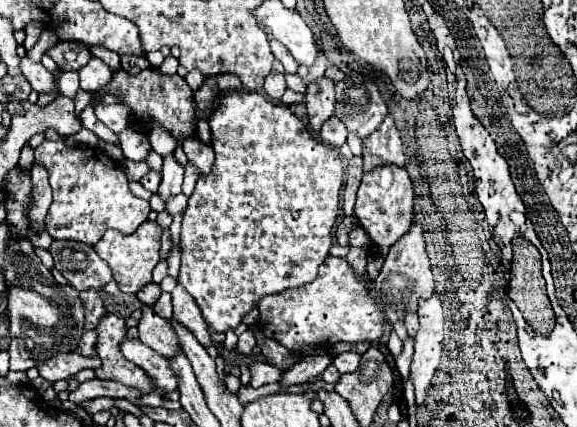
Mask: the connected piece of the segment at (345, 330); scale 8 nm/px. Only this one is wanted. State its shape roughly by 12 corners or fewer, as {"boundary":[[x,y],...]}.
{"boundary":[[344,258],[258,302],[288,350],[376,342],[384,314]]}

